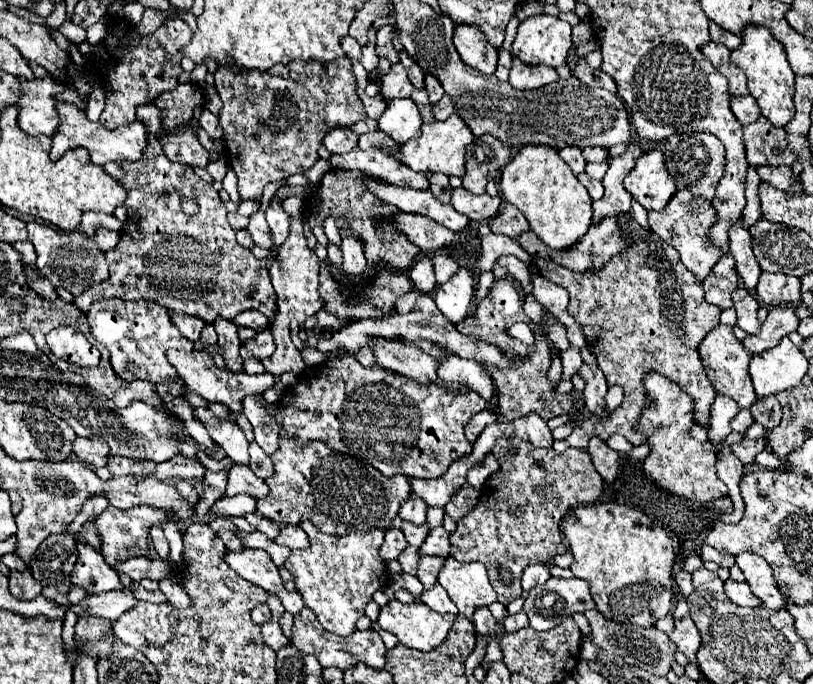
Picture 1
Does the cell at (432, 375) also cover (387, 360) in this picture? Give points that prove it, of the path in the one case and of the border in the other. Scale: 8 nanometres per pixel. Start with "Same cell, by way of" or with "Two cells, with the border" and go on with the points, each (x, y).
Same cell, by way of (422, 369)

